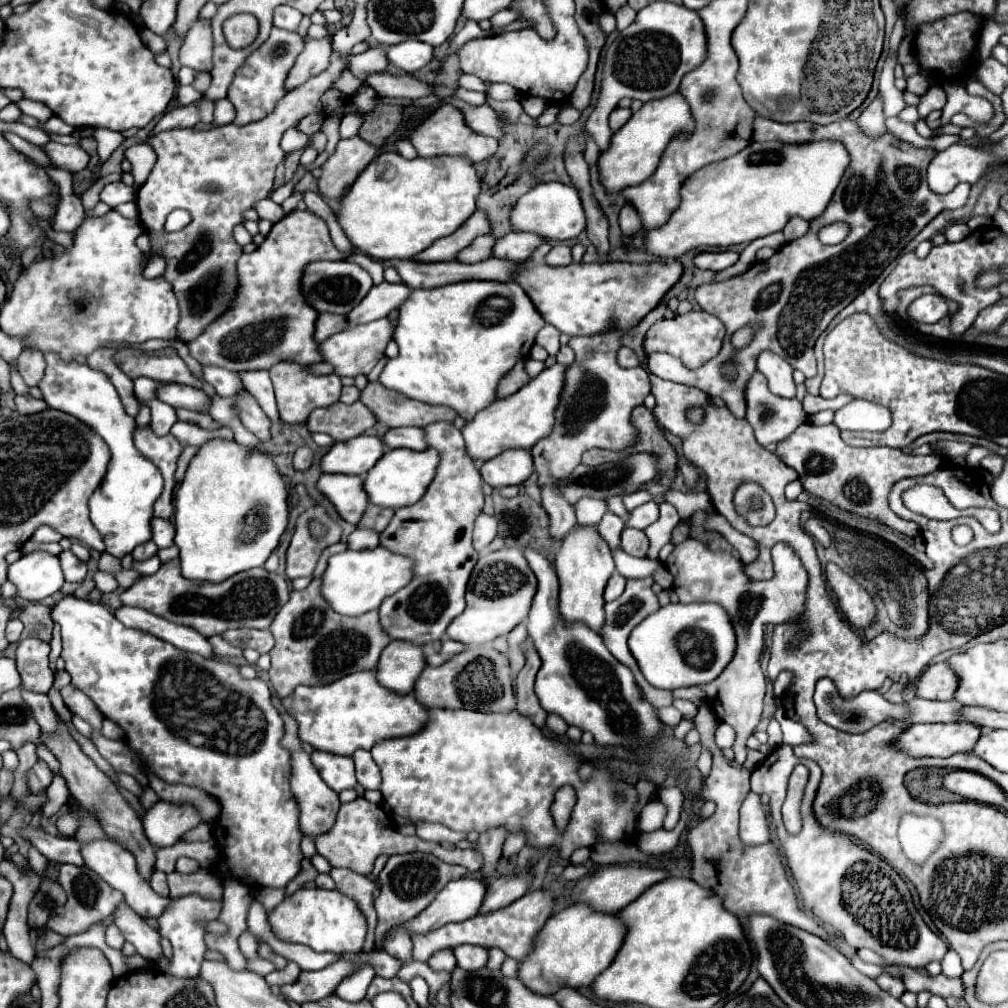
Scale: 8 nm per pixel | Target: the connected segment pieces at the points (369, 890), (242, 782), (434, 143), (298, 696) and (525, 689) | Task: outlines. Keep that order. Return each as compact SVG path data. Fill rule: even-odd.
M332 869L330 875L336 881L336 889L340 893L346 893L346 895L354 897L354 901L358 901L358 907L362 907L362 913L364 913L368 924L362 950L364 952L372 951L376 929L376 911L374 911L374 891L376 891L376 885L370 879L354 873L354 871L346 871L346 869Z
M74 595L60 599L52 613L50 613L52 621L60 625L62 629L62 659L66 661L66 671L72 675L72 685L76 685L80 691L84 691L94 703L96 707L102 711L102 715L114 723L118 723L124 733L126 733L126 743L140 755L142 767L150 767L154 773L158 773L160 779L168 781L168 783L186 783L186 785L194 785L200 789L206 789L212 797L218 799L218 803L222 805L222 813L218 817L220 823L216 823L214 835L220 845L220 853L222 853L222 863L220 863L220 871L224 875L232 875L242 879L248 885L260 885L260 887L286 887L290 879L294 879L300 871L300 861L302 861L302 851L300 851L300 841L302 841L302 831L298 827L298 805L290 793L290 753L280 745L282 739L282 719L278 715L278 711L272 707L270 703L270 689L266 687L264 681L260 679L242 679L238 673L238 667L232 663L224 663L224 661L216 661L216 659L204 659L196 653L182 653L180 649L176 649L174 645L160 641L158 637L152 637L148 633L140 633L136 629L128 629L124 627L104 605L100 603L92 603L90 599L78 599Z
M452 105L438 107L430 117L426 117L410 135L412 145L418 151L418 157L438 157L438 155L466 155L474 163L488 159L496 153L498 141L486 135L474 133L462 119L462 113Z
M376 667L350 673L346 677L340 677L332 685L302 685L294 689L294 693L286 699L282 699L282 705L288 709L288 713L298 721L300 739L304 743L310 743L314 749L328 751L334 755L352 755L358 747L372 749L374 743L380 743L384 739L396 739L396 737L410 737L412 733L418 733L424 729L430 717L430 709L420 705L414 691L400 695L392 689L386 689L378 685L376 681Z
M530 639L524 641L524 655L526 655L526 665L518 673L518 679L516 679L516 683L518 683L516 709L524 717L530 717L538 729L542 729L546 725L546 711L540 707L538 697L534 693L534 679L540 669L540 657Z

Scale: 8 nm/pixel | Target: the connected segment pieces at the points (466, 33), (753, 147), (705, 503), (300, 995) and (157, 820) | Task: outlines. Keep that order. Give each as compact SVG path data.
M468 21L468 23L466 23L466 25L464 25L456 35L454 35L454 39L450 41L450 47L448 47L448 51L446 51L446 57L456 55L458 45L464 45L466 41L470 41L470 39L474 39L474 37L484 37L484 35L492 35L492 33L480 29L476 21Z
M822 139L794 145L752 141L736 155L696 171L682 185L682 203L670 221L660 229L648 231L646 239L640 231L630 247L642 247L652 255L674 259L698 245L728 247L750 243L782 231L792 217L816 219L828 207L848 163L850 155L840 141Z
M670 489L664 493L664 501L674 505L678 515L686 521L692 517L692 513L696 511L706 511L710 513L712 511L712 503L710 503L710 497L706 493L694 493L694 491L676 491L676 489Z
M336 961L320 971L302 971L296 983L282 987L282 993L296 1003L320 1001L322 997L328 997L330 993L334 993L338 983L356 967L360 965L354 965L348 961Z
M158 801L142 819L146 837L154 847L174 845L186 831L200 823L204 821L198 817L198 809L194 809L194 805L170 805L166 801Z

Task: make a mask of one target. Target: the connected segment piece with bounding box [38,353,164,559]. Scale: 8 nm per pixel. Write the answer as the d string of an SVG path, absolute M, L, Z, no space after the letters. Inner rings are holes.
M48 353L44 357L48 365L38 387L48 407L64 411L92 427L108 443L112 451L108 473L102 485L90 497L90 519L104 537L106 551L116 559L122 559L126 553L134 551L136 545L142 545L152 539L150 533L150 521L154 517L152 507L164 487L162 475L158 467L150 459L142 457L142 453L138 453L138 449L134 447L136 421L130 415L126 415L120 397L114 385L108 381L108 377L76 361L62 363L56 353Z

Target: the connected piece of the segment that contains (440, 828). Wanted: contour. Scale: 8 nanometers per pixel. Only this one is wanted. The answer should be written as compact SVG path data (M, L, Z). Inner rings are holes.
M418 821L418 823L414 823L414 827L416 827L418 837L422 837L426 841L458 843L458 841L466 839L466 833L456 833L456 831L452 831L452 829L444 827L444 825L438 825L438 823L422 823L422 821Z

